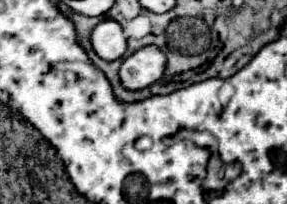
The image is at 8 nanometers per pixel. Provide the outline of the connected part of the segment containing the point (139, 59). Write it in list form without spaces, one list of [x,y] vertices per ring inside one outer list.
[[[147,45],[127,57],[119,69],[121,83],[135,91],[145,89],[163,77],[167,67],[167,55],[157,45]]]

